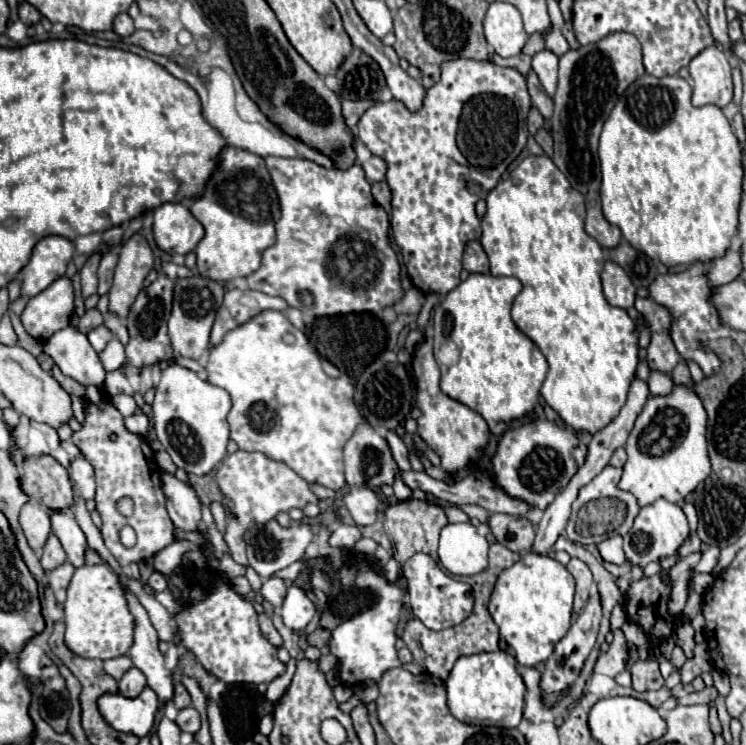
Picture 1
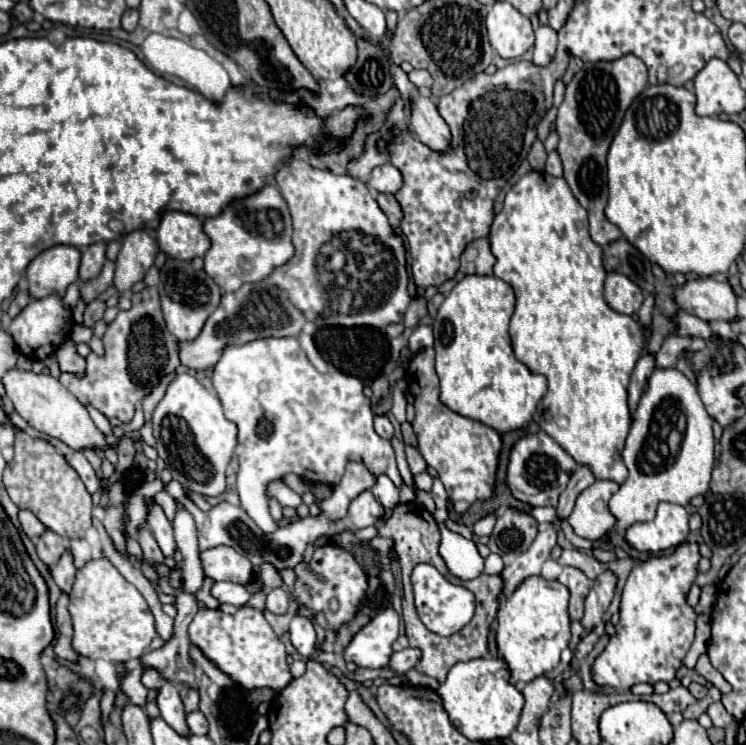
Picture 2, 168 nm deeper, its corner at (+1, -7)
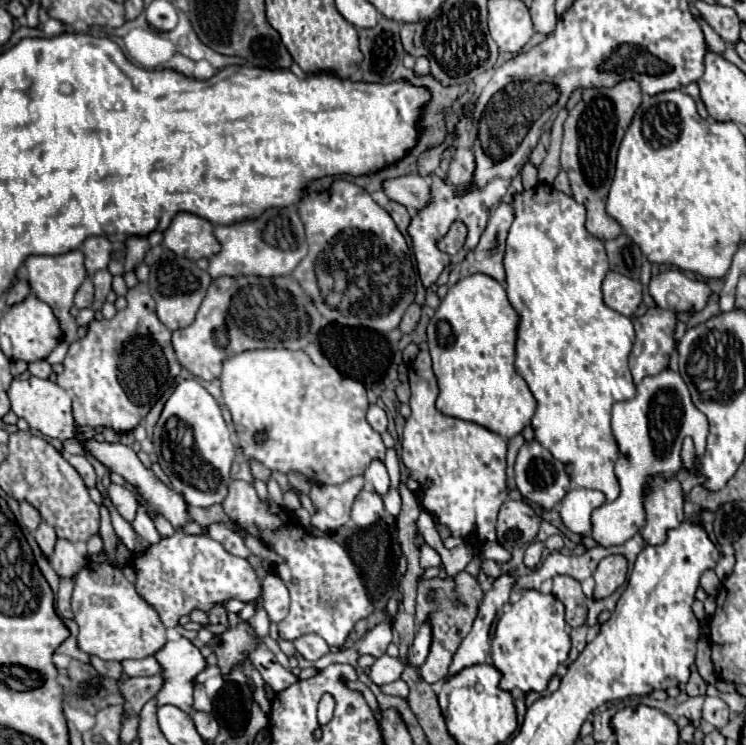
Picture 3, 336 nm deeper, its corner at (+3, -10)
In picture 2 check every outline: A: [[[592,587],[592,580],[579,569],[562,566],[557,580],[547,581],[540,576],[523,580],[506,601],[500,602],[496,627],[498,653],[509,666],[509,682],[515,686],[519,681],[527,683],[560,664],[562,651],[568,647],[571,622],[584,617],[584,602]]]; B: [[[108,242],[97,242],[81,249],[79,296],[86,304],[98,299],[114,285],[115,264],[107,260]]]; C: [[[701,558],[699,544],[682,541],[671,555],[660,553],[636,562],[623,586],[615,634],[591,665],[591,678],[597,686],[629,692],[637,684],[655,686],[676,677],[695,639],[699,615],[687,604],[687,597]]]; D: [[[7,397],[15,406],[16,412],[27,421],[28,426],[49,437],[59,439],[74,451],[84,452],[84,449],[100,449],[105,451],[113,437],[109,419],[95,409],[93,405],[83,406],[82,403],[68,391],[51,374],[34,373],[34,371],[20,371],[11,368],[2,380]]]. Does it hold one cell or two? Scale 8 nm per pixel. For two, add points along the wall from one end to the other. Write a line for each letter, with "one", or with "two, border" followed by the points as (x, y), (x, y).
A: two, border (557, 580), (570, 594), (567, 610), (572, 620)
B: two, border (106, 259), (97, 276), (86, 281), (80, 281)
C: one
D: two, border (85, 406), (88, 416), (94, 425), (107, 438)

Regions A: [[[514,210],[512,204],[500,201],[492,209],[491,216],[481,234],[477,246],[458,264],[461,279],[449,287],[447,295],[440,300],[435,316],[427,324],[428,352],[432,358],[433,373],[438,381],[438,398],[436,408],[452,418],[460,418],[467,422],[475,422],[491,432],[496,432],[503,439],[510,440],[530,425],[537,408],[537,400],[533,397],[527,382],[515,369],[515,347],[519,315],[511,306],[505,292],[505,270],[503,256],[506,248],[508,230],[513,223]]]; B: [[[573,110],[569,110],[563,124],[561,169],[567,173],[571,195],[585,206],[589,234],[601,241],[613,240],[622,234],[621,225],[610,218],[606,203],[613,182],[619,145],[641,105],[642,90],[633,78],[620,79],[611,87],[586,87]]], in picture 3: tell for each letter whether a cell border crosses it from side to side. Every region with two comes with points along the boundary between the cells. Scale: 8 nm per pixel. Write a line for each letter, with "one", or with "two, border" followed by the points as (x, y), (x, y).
A: two, border (461, 277), (478, 272), (486, 273), (503, 285)
B: one

